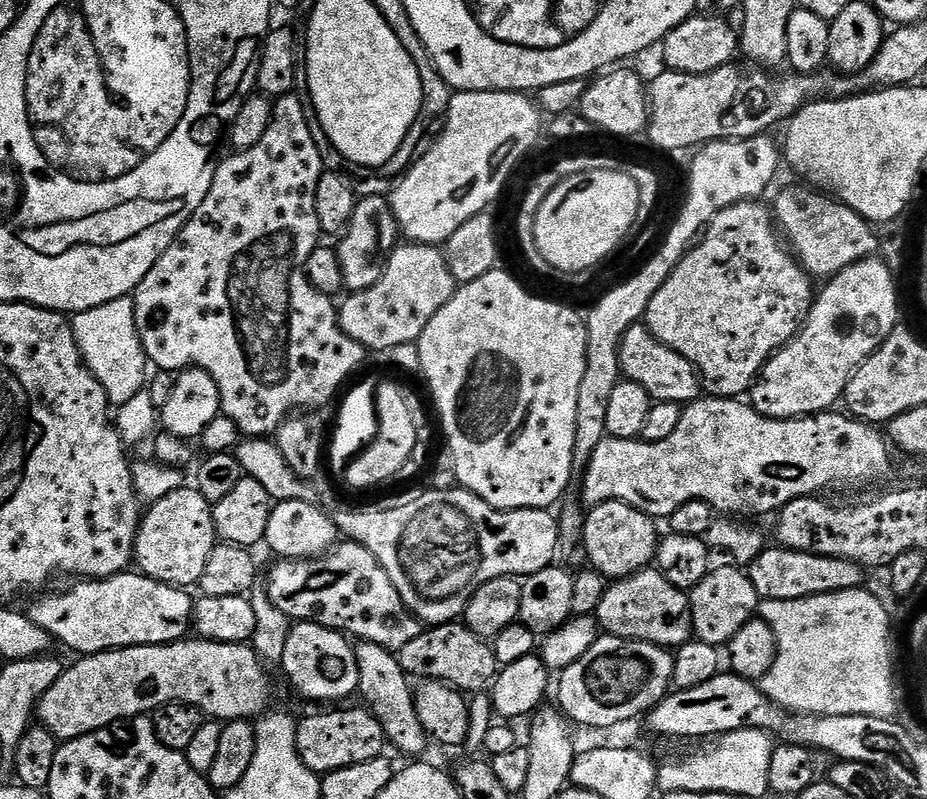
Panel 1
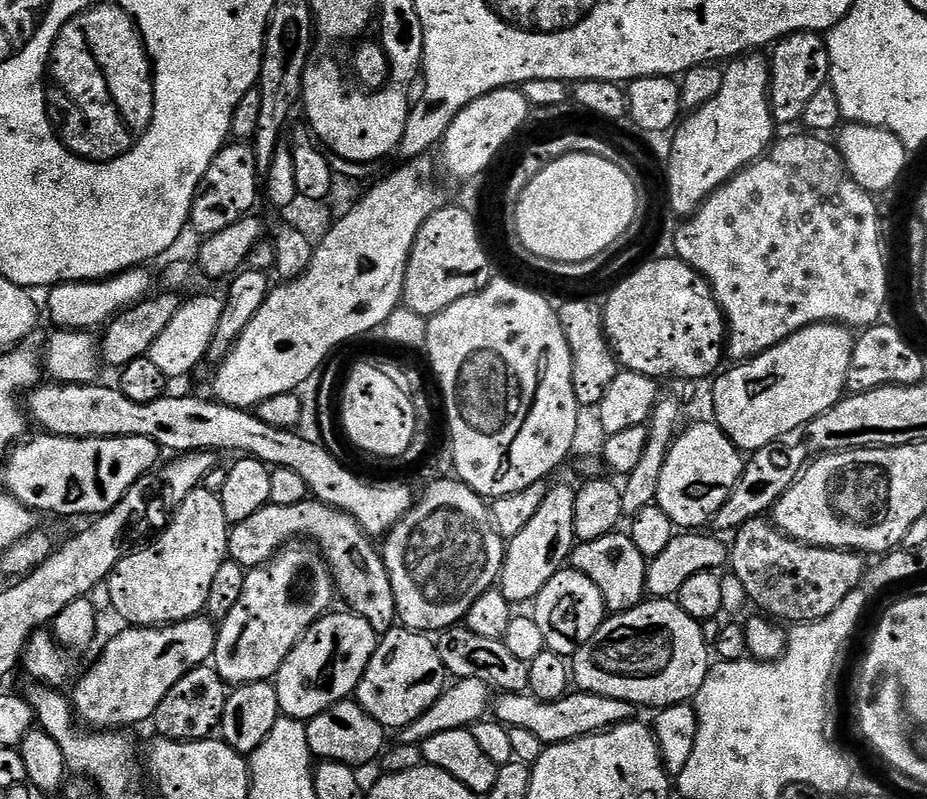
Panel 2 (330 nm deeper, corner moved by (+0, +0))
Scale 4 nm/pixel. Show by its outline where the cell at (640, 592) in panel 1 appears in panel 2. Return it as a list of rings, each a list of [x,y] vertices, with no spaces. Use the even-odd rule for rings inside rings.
[[[617,530],[602,538],[577,543],[570,557],[571,567],[586,574],[604,599],[604,607],[609,613],[625,612],[644,603],[648,590],[648,560],[634,546],[631,536],[624,536]]]

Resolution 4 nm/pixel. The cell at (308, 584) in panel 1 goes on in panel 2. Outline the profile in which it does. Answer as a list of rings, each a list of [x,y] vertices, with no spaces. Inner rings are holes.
[[[309,498],[294,506],[278,506],[269,502],[266,506],[262,506],[262,510],[258,510],[258,514],[250,514],[250,518],[231,525],[228,533],[228,555],[231,560],[238,562],[246,570],[251,570],[259,564],[268,563],[293,538],[307,538],[313,545],[320,544],[316,546],[328,567],[332,569],[332,579],[336,585],[337,593],[341,597],[344,595],[344,600],[348,603],[345,605],[354,610],[356,615],[366,618],[366,622],[370,622],[370,626],[377,634],[387,632],[397,623],[396,599],[392,593],[384,557],[378,551],[377,545],[376,548],[372,545],[375,543],[360,529],[360,525],[357,524],[353,516],[347,516],[339,508],[324,504],[321,500]]]

